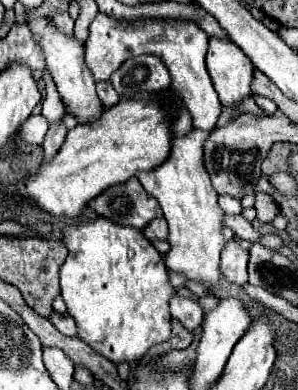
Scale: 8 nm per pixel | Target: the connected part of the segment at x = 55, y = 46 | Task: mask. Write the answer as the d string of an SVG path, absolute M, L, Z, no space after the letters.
M34 17L28 21L28 25L30 25L30 31L38 37L38 45L44 53L46 67L56 83L56 89L66 105L66 111L72 113L80 123L100 117L100 113L104 109L102 109L102 103L98 101L98 95L96 95L96 81L84 63L86 45L82 41L78 41L74 35L62 33L48 17Z

